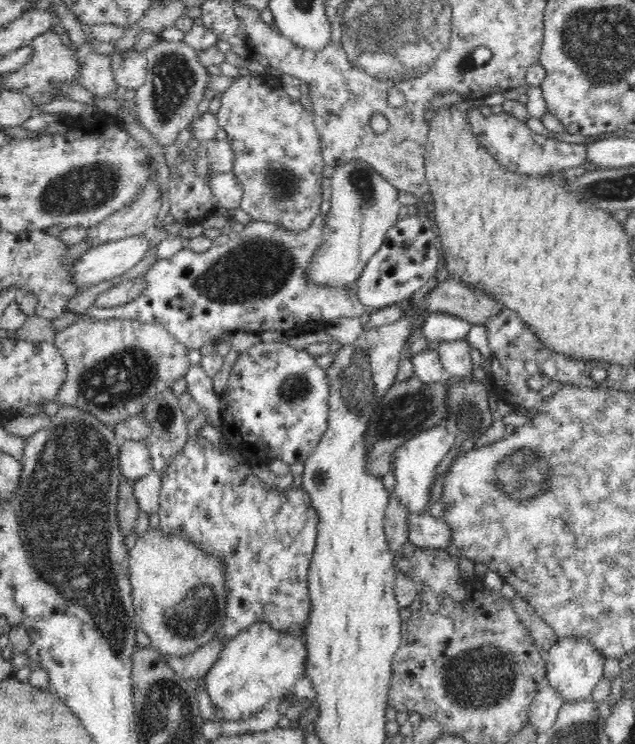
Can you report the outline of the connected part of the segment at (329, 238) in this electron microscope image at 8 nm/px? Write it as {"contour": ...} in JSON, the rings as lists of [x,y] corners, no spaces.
{"contour":[[[363,161],[348,162],[335,170],[322,246],[310,258],[306,279],[312,285],[347,289],[354,287],[367,262],[380,250],[390,227],[398,222],[402,204],[398,201],[399,190]]]}

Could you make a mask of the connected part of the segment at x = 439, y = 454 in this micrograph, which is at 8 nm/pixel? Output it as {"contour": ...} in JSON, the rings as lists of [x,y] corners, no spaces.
{"contour":[[[445,424],[432,426],[428,430],[422,430],[420,434],[416,434],[414,438],[410,438],[406,444],[398,446],[394,452],[394,464],[392,464],[396,477],[396,486],[394,486],[394,496],[402,502],[403,506],[409,513],[423,514],[429,512],[430,490],[434,486],[436,476],[438,476],[438,466],[442,464],[442,460],[450,454],[452,446],[456,442],[456,437],[445,427]]]}

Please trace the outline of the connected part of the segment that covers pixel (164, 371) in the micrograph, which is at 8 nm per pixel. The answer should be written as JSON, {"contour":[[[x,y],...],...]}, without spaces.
{"contour":[[[88,314],[80,315],[76,322],[55,334],[54,345],[58,347],[66,361],[66,380],[52,402],[60,405],[76,406],[98,417],[106,426],[112,428],[118,422],[138,417],[151,398],[164,390],[171,390],[172,384],[182,378],[192,365],[188,359],[188,349],[172,336],[164,327],[140,321],[112,318],[106,321],[88,319]]]}

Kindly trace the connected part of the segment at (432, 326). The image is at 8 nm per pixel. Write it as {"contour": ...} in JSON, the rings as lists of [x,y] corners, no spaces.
{"contour":[[[430,314],[422,326],[422,334],[427,342],[450,342],[467,338],[472,324],[450,314]]]}

